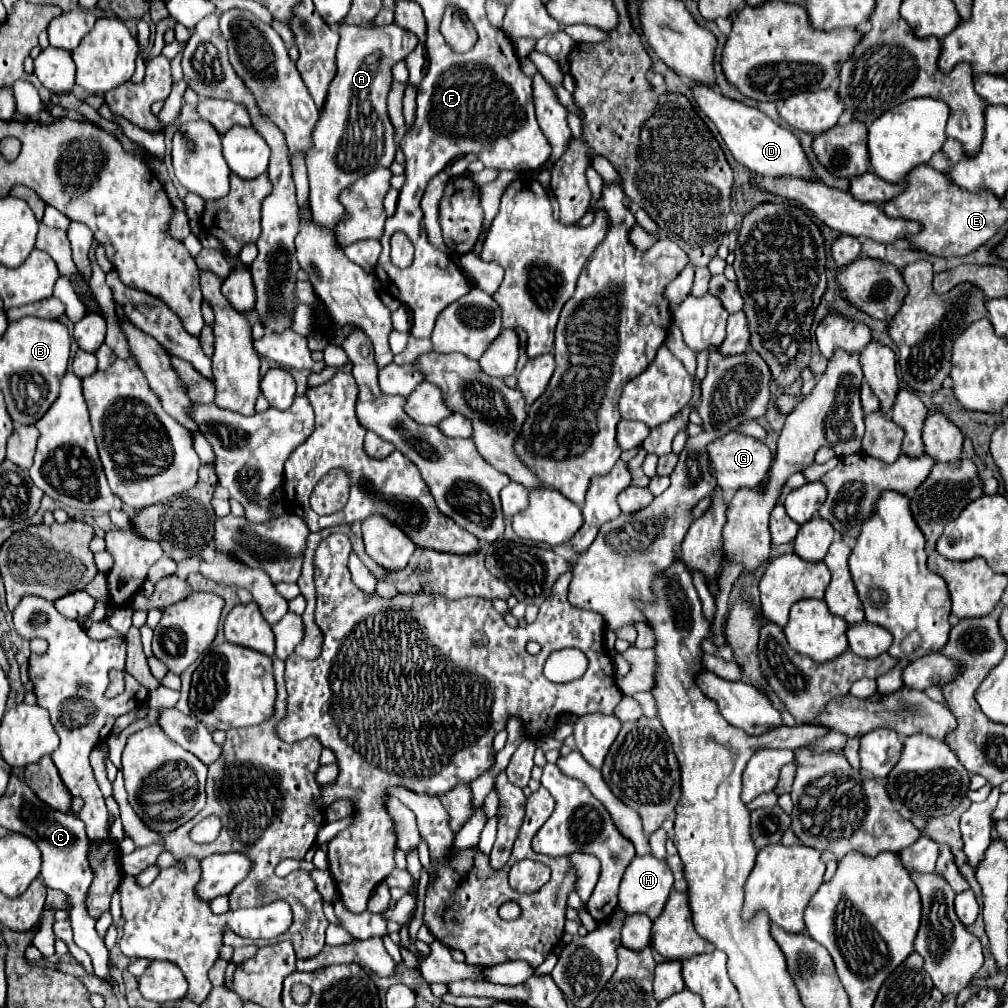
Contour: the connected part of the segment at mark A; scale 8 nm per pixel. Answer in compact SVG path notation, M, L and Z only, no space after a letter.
M395 23L375 29L341 25L339 35L337 75L329 85L325 105L313 129L313 147L307 151L313 219L329 229L335 229L335 223L345 211L337 199L339 193L359 177L373 171L375 159L377 167L389 167L395 159L395 131L387 115L387 95L393 83L391 67L405 59L419 43L413 33Z

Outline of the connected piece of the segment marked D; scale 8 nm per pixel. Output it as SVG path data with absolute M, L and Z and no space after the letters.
M695 85L693 95L695 95L697 105L705 111L705 115L719 129L731 155L741 165L745 165L747 169L751 169L757 175L773 177L773 179L779 179L779 177L797 177L797 179L805 179L805 181L817 179L815 169L809 163L809 159L807 159L799 139L793 135L793 131L777 125L773 119L769 119L759 109L747 107L745 103L739 103L739 101L733 101L733 99L717 93L711 87Z

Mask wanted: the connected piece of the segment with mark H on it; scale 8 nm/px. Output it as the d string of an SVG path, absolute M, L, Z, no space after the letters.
M653 853L635 855L621 881L619 907L627 915L647 913L655 919L661 913L671 887L673 873L663 859L657 859Z

